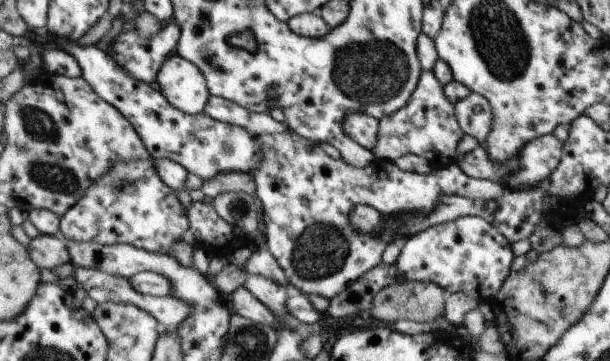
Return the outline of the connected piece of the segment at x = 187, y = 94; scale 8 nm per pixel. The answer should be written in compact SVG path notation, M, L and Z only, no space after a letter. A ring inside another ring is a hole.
M177 53L165 59L156 80L162 95L180 111L200 114L209 103L211 94L205 74Z

